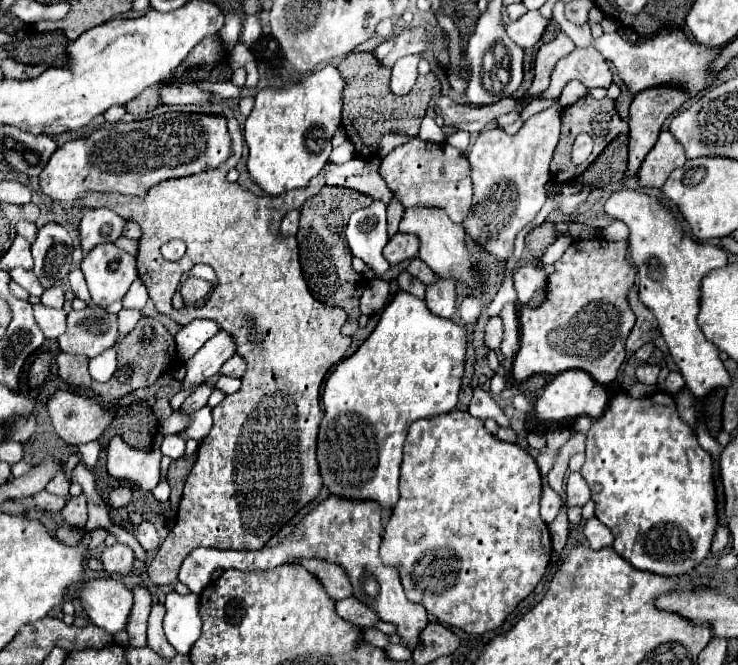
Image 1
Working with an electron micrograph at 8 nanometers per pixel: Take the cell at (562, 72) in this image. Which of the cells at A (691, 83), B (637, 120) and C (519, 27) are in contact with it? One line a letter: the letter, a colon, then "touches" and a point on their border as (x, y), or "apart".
A: touches (601, 54)
B: apart
C: apart

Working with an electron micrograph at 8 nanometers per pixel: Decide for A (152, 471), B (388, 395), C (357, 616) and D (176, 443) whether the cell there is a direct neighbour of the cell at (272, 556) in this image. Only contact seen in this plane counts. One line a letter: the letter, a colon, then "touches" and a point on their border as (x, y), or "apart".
A: apart
B: touches (357, 500)
C: touches (366, 606)
D: apart

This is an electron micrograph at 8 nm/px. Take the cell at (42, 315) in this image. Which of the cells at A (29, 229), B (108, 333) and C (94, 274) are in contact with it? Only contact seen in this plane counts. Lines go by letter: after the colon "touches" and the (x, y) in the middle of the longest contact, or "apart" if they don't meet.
A: apart
B: touches (66, 326)
C: apart

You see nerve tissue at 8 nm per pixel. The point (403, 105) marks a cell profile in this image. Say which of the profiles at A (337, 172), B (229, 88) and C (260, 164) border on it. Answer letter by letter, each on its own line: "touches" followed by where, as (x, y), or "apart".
A: touches (366, 157)
B: apart
C: touches (341, 93)

